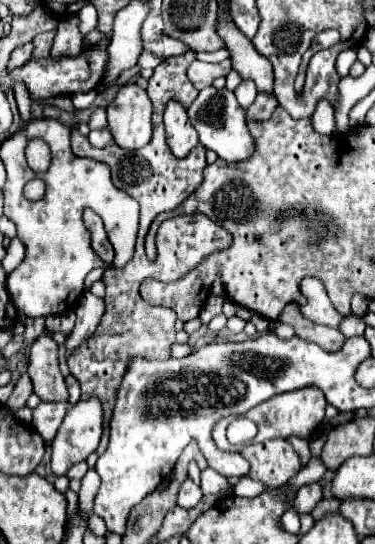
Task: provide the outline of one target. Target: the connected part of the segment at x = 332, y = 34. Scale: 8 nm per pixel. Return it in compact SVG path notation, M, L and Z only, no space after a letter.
M324 30L323 32L320 32L320 34L316 34L316 36L314 36L314 40L312 40L310 48L306 50L306 54L302 56L302 62L300 62L300 70L298 70L298 74L295 79L296 92L300 92L300 90L302 90L302 86L304 86L304 74L306 74L310 58L312 58L318 50L330 48L330 46L337 44L339 41L340 33L337 30Z

